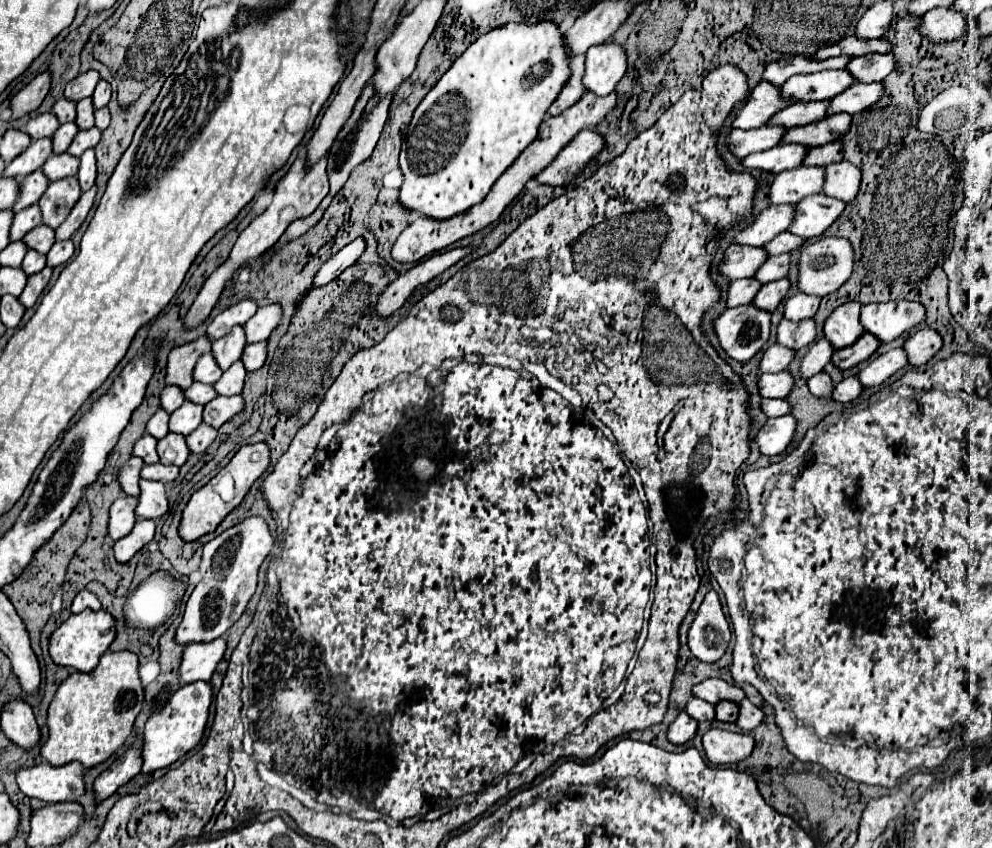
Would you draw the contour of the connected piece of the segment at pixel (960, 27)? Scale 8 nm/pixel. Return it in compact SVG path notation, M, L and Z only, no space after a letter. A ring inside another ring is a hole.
M937 7L923 15L921 19L921 33L931 41L953 41L963 37L973 21L951 7Z

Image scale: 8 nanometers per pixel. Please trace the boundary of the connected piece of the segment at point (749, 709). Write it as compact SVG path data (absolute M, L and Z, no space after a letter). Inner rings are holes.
M749 699L739 701L739 719L737 719L737 723L739 723L741 729L753 731L759 723L763 723L763 719L765 719L765 713L763 713L761 707L753 705Z

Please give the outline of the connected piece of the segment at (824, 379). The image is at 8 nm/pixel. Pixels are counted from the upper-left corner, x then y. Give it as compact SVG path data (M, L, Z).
M825 371L813 375L813 377L807 381L807 385L809 385L809 391L811 391L813 395L817 395L817 397L831 397L831 393L835 391L835 383L831 381L831 377L829 377Z

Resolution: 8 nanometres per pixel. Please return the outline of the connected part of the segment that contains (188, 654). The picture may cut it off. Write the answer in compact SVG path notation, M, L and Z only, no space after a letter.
M225 637L187 645L181 661L181 681L183 683L193 683L199 679L209 681L217 663L223 659L225 649L227 649Z

